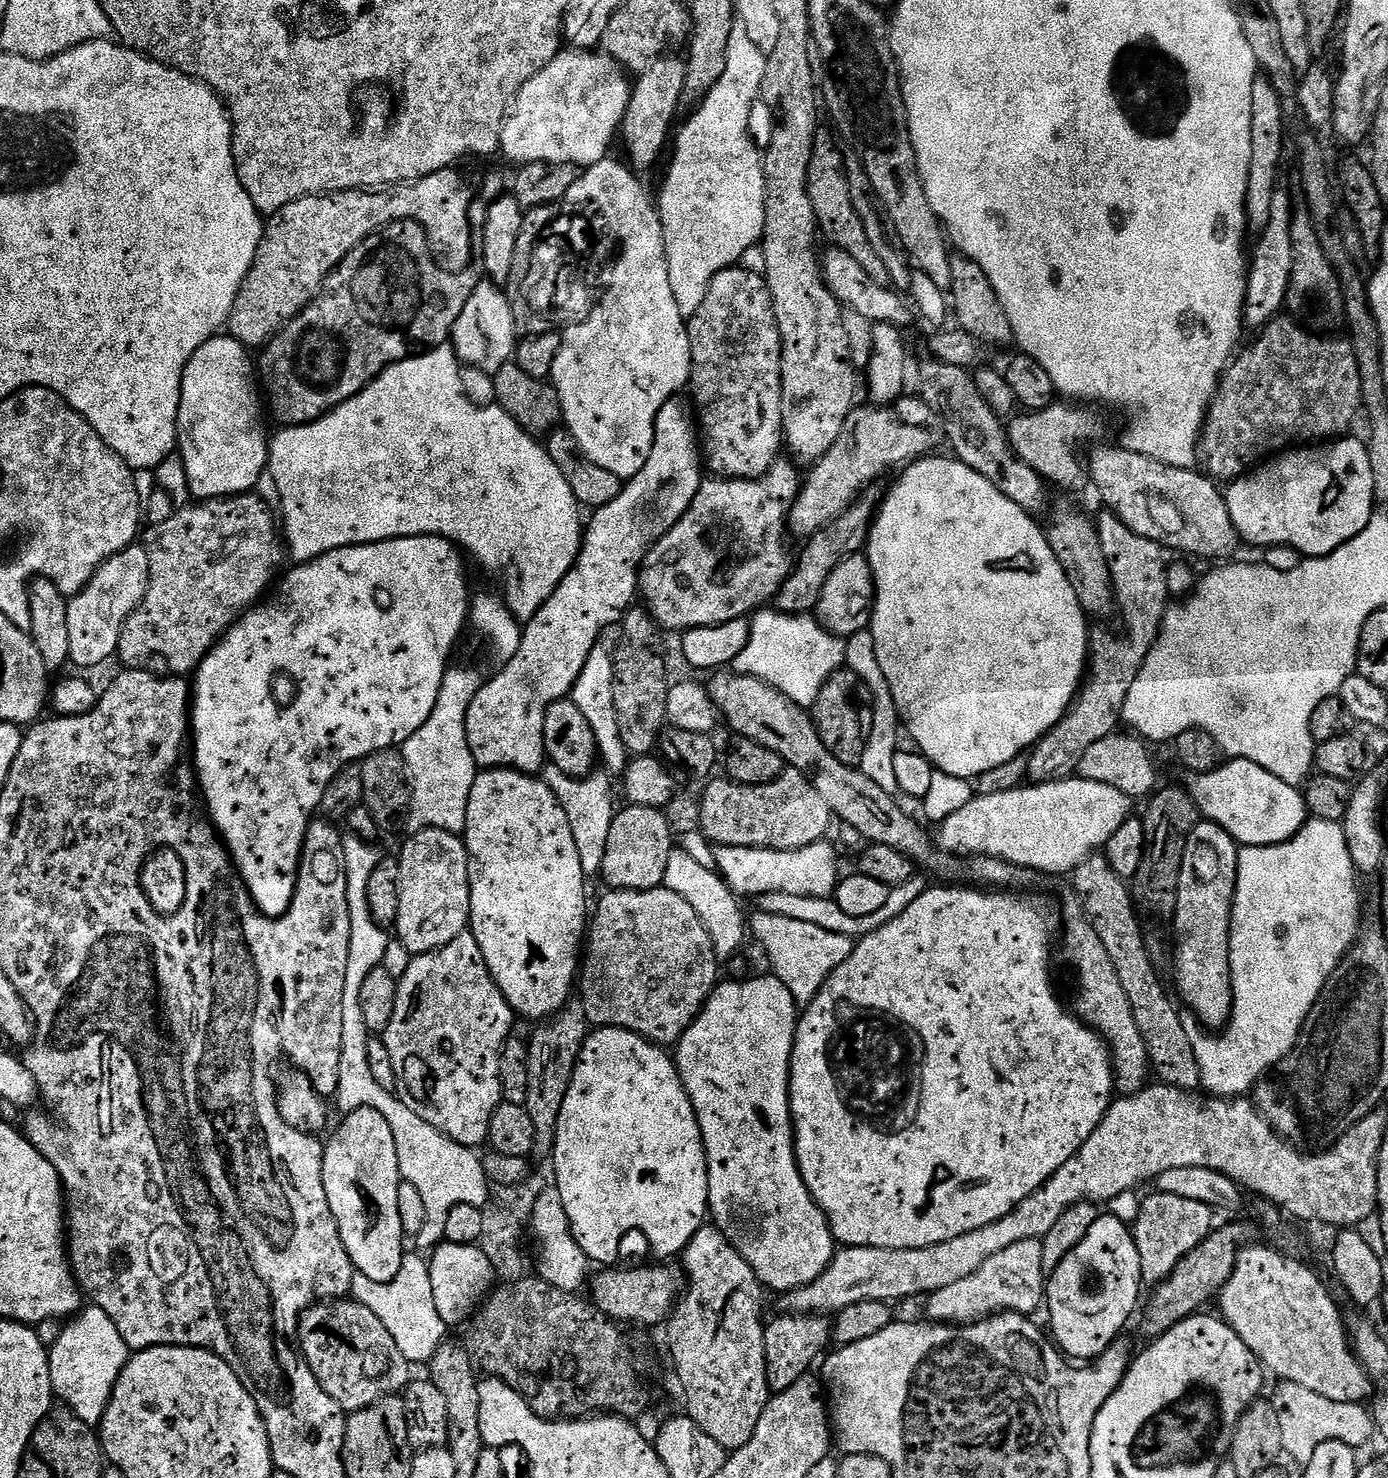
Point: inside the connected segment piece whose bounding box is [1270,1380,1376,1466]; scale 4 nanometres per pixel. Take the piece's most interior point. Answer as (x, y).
(1307, 1419)

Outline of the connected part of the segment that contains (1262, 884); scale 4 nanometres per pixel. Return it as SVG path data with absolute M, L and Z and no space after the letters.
M1309 819L1304 829L1293 840L1285 844L1275 844L1269 848L1239 849L1240 861L1236 871L1236 897L1232 903L1232 929L1230 930L1230 974L1232 975L1232 1017L1228 1019L1226 1027L1219 1034L1213 1034L1200 1026L1189 1026L1186 1030L1190 1038L1190 1046L1194 1046L1194 1058L1198 1058L1200 1067L1200 1083L1216 1098L1244 1098L1255 1089L1257 1080L1264 1073L1269 1072L1282 1057L1290 1054L1296 1044L1300 1031L1304 1029L1306 1018L1316 1004L1320 991L1326 986L1330 974L1340 965L1348 949L1356 943L1360 928L1360 888L1356 885L1358 869L1350 858L1350 850L1346 842L1343 827L1334 821Z

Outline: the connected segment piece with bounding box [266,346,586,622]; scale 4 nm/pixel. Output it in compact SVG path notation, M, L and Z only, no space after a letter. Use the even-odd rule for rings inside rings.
M441 346L425 350L407 360L400 360L391 364L388 369L376 377L354 398L345 404L339 404L331 412L321 416L319 420L312 420L309 424L293 424L281 427L280 433L271 437L268 446L267 475L272 475L272 484L280 495L280 512L282 517L282 540L286 545L286 552L293 556L293 561L307 562L326 554L330 550L349 548L355 544L373 544L394 538L407 536L440 536L444 540L451 540L459 546L469 557L473 556L482 567L494 575L500 576L504 583L502 595L514 618L527 622L538 614L538 610L558 590L562 578L570 574L570 570L580 557L580 548L584 545L585 521L580 521L582 506L574 498L574 490L570 490L570 482L558 466L554 466L554 458L547 447L539 448L537 437L532 433L522 430L514 418L505 408L499 406L484 407L475 405L466 396L462 386L462 364L456 354L456 349L451 346Z

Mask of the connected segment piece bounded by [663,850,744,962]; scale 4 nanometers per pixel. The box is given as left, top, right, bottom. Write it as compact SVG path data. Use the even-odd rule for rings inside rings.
M673 850L670 854L670 862L666 862L666 878L663 887L674 890L694 906L694 914L702 918L702 926L710 934L714 942L716 959L727 962L741 951L744 944L744 908L741 897L735 892L731 892L724 877L712 868L702 866L702 862L697 862L695 858L690 858L682 850Z

